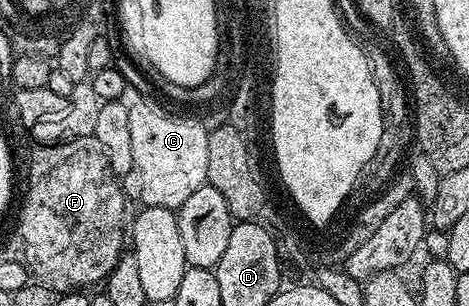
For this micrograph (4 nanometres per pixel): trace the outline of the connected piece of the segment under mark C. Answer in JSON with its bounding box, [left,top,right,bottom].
[129,101,209,210]

